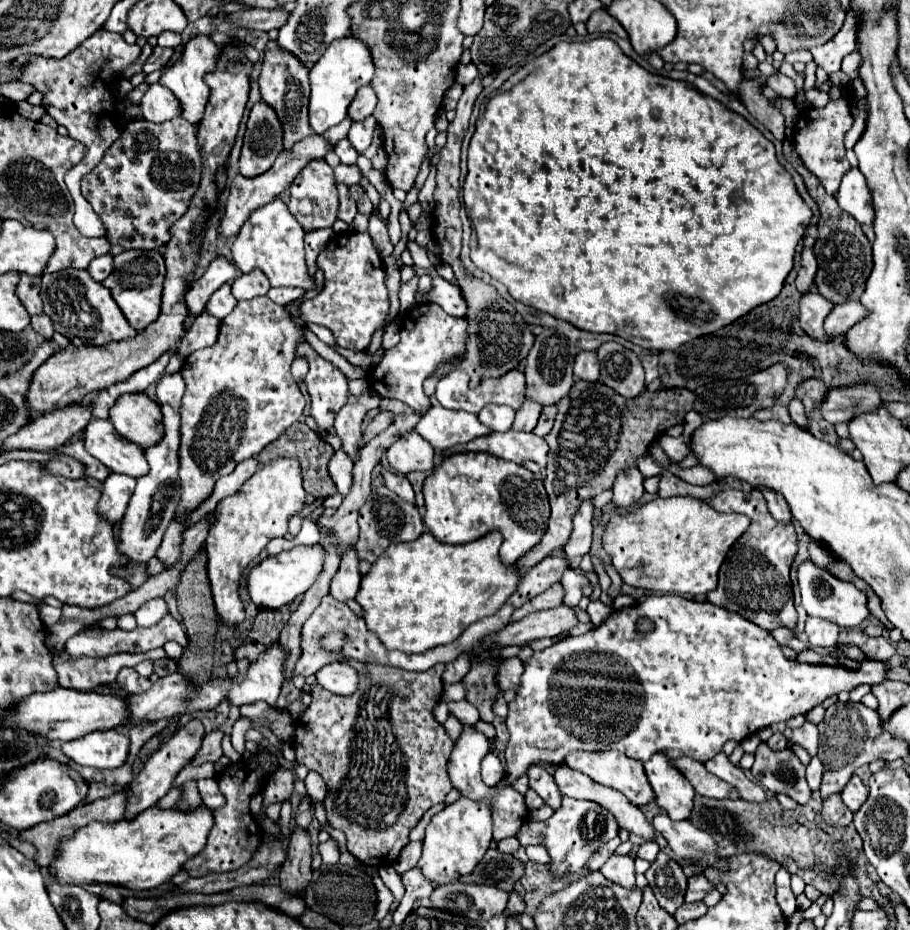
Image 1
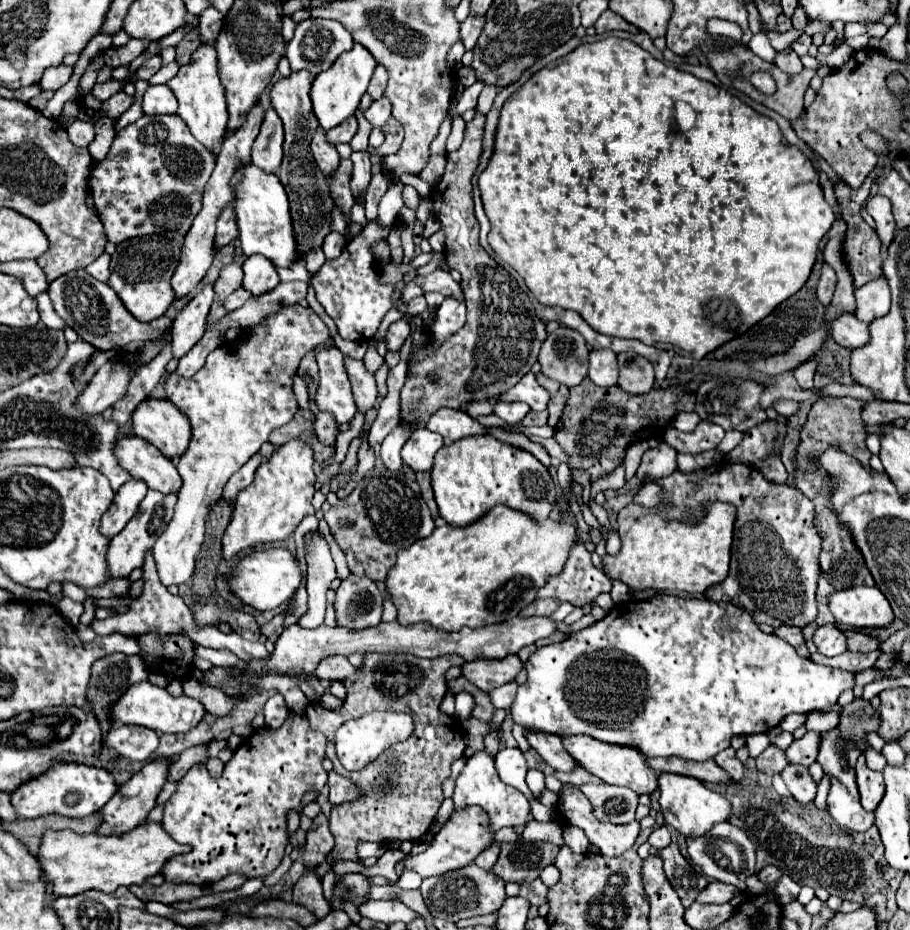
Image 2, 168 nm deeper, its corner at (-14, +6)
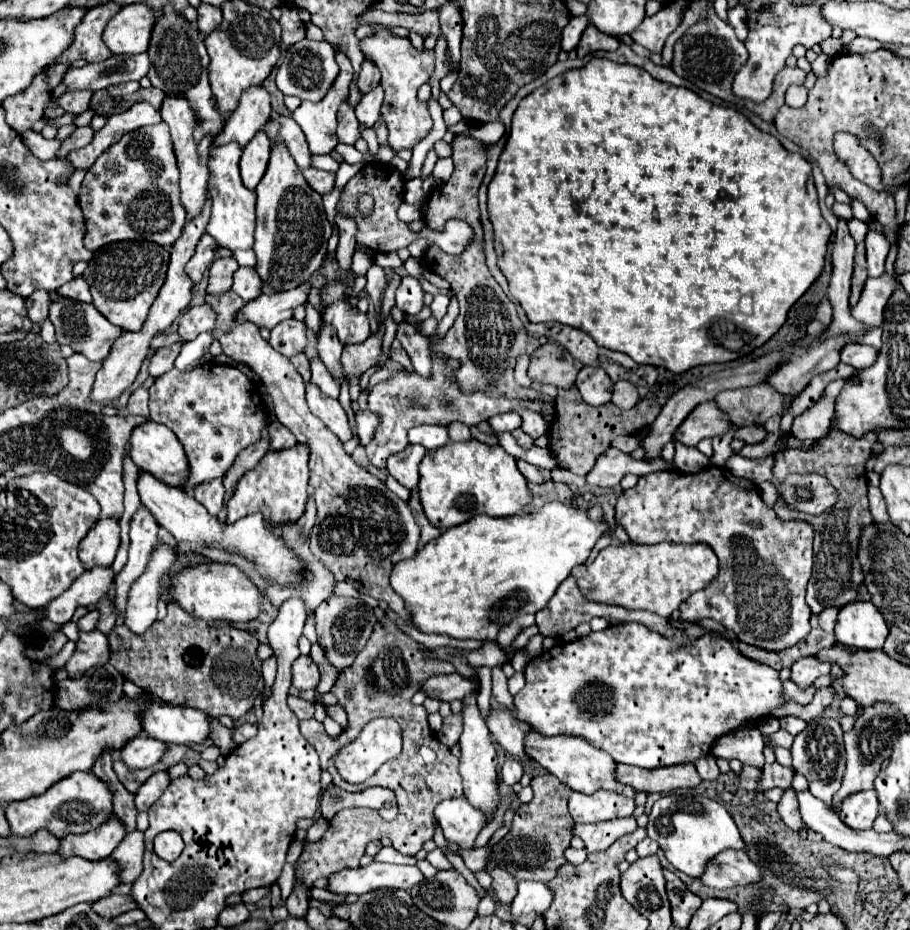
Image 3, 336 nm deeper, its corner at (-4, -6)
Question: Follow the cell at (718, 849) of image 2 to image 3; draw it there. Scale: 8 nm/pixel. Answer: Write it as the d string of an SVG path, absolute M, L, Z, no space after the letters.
M728 849L712 857L698 879L710 889L730 889L758 881L760 871L744 851Z

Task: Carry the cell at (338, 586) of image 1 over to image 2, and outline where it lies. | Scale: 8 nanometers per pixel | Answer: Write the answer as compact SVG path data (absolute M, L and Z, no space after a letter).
M350 575L340 583L334 599L336 625L348 631L360 631L366 627L376 627L382 617L384 595L374 581L366 577Z

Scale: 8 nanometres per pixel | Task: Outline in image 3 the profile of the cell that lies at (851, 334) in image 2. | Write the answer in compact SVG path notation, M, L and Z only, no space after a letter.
M850 343L850 345L844 345L840 349L840 361L846 363L846 365L852 365L854 369L868 367L870 363L874 363L874 357L876 355L878 355L878 349L874 349L870 345Z

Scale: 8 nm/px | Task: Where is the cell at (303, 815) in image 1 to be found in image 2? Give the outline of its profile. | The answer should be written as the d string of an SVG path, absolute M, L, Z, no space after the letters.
M320 813L308 831L308 841L302 855L306 869L316 869L326 859L326 853L332 851L332 847L334 847L334 839L328 829L328 817Z

